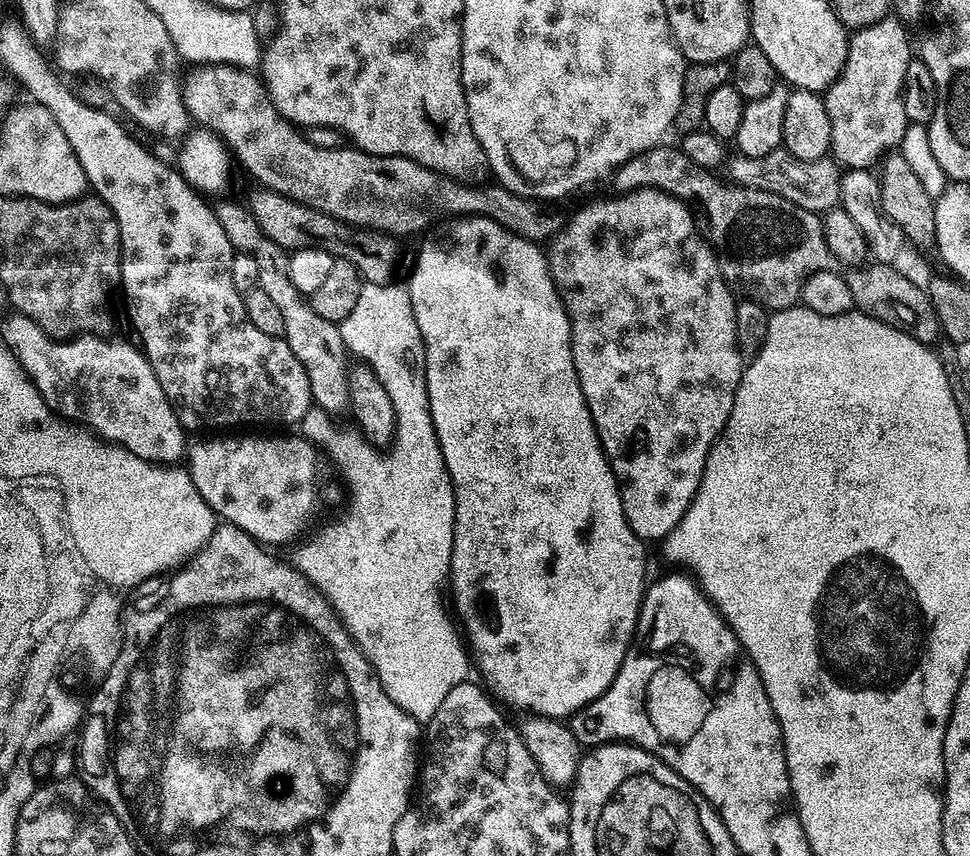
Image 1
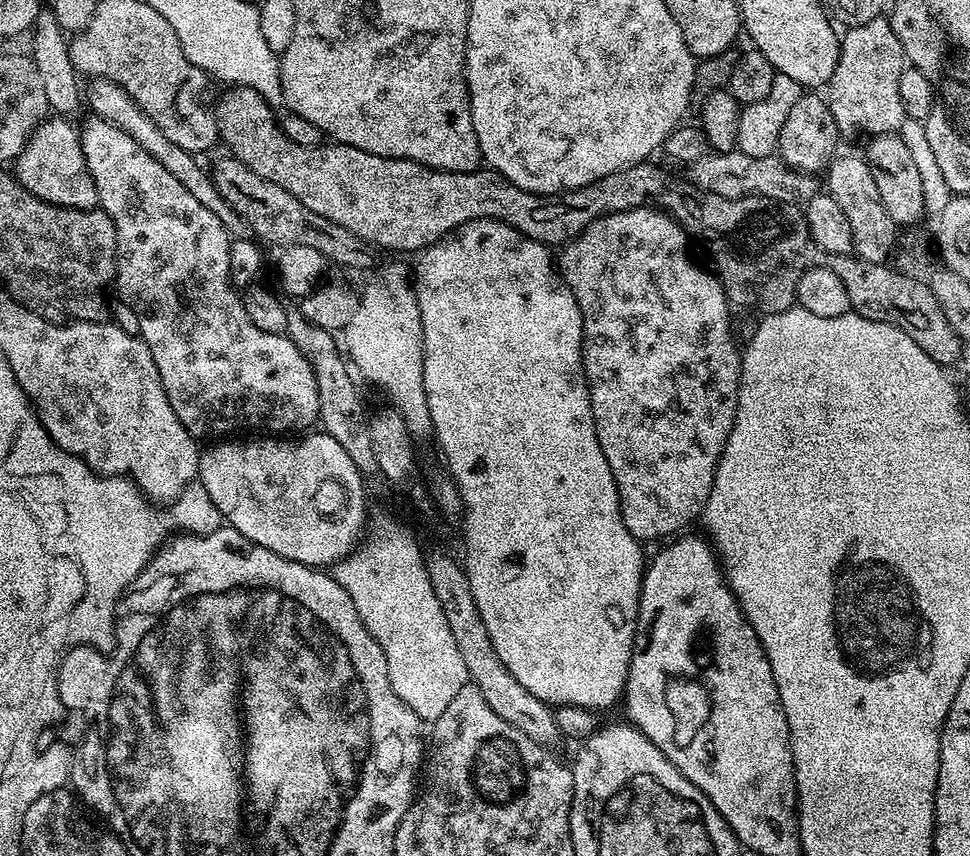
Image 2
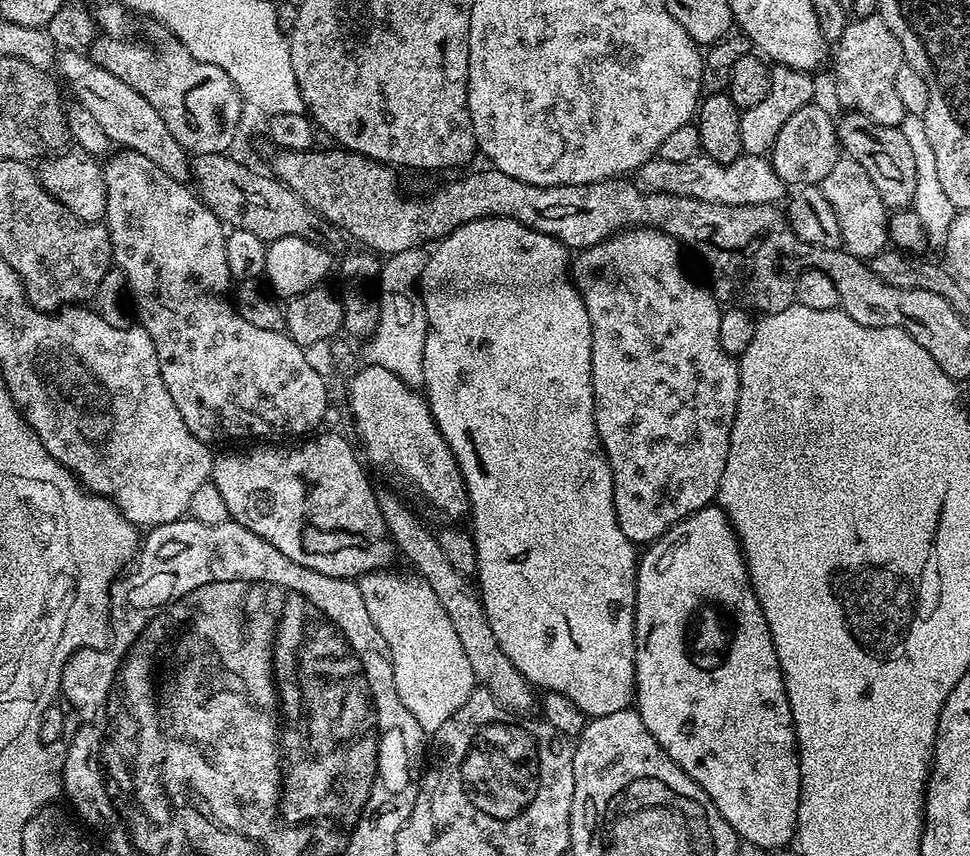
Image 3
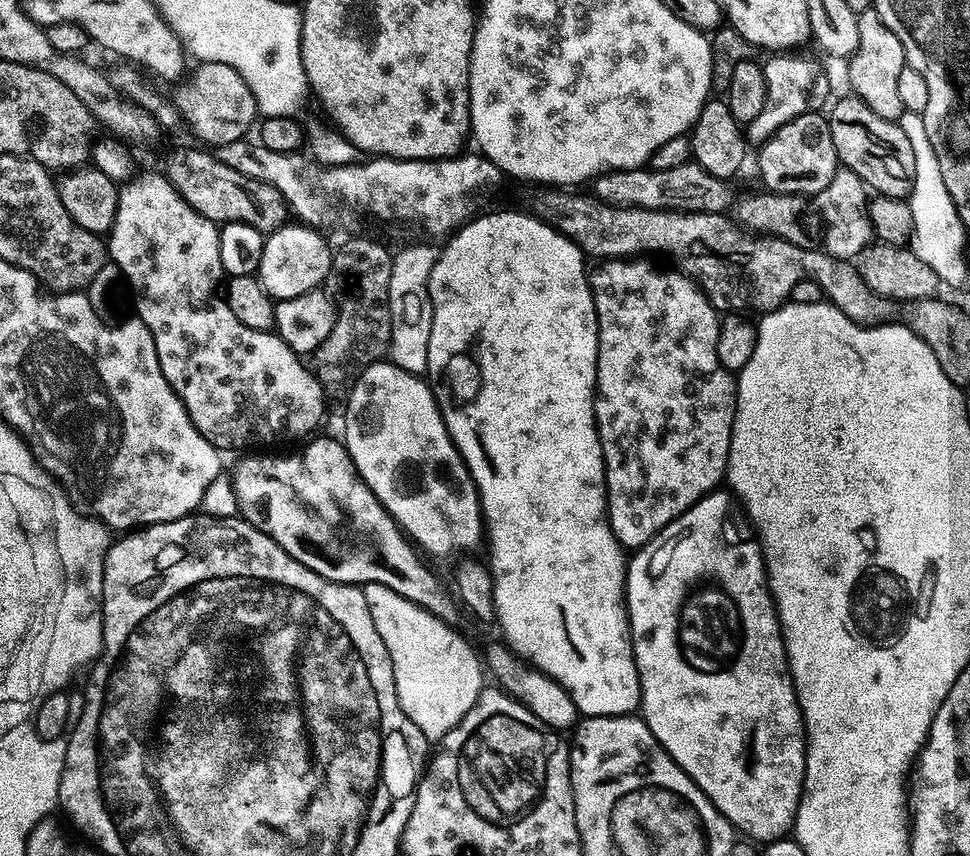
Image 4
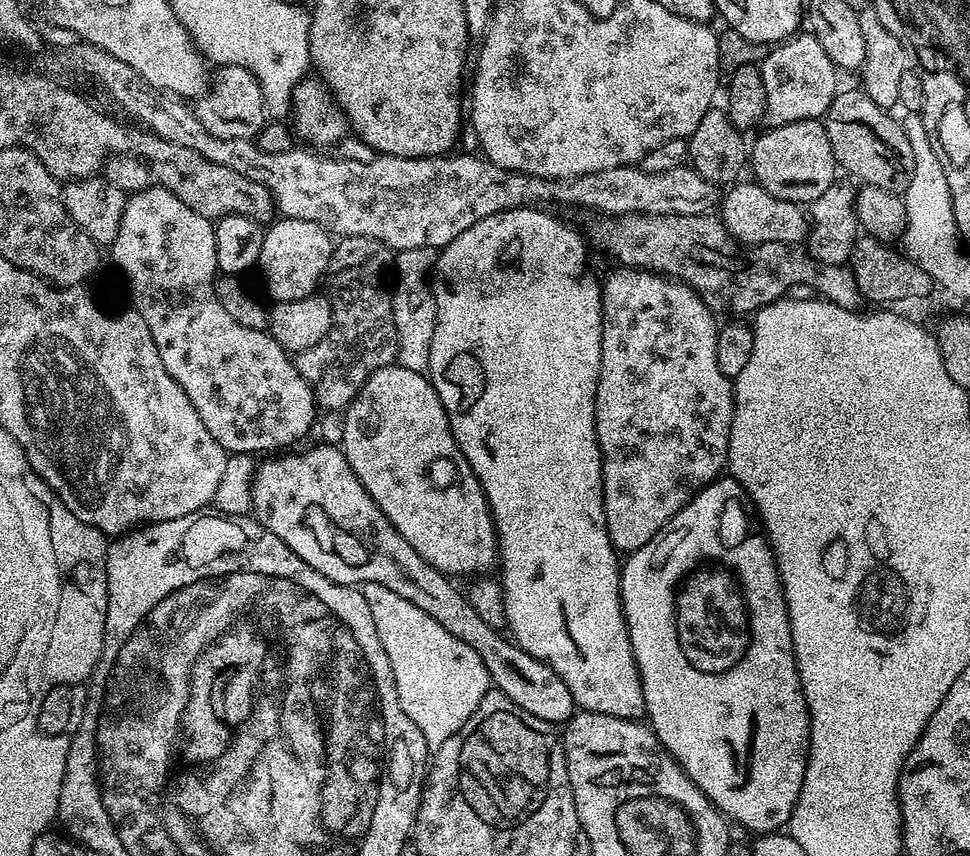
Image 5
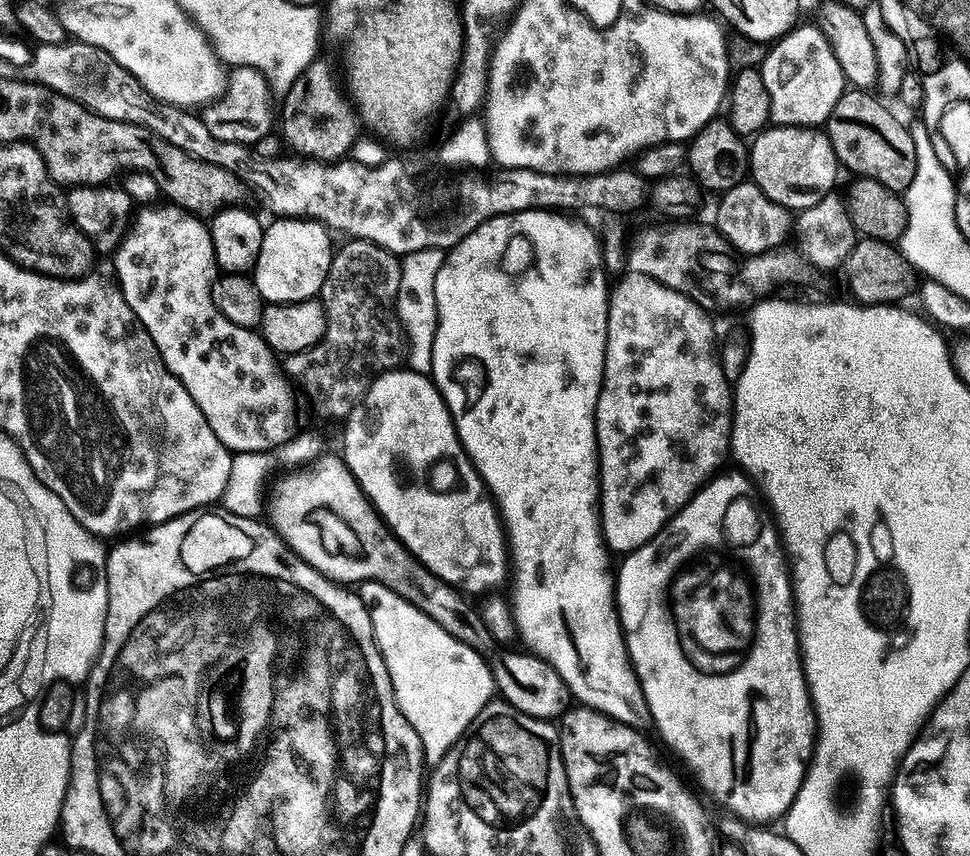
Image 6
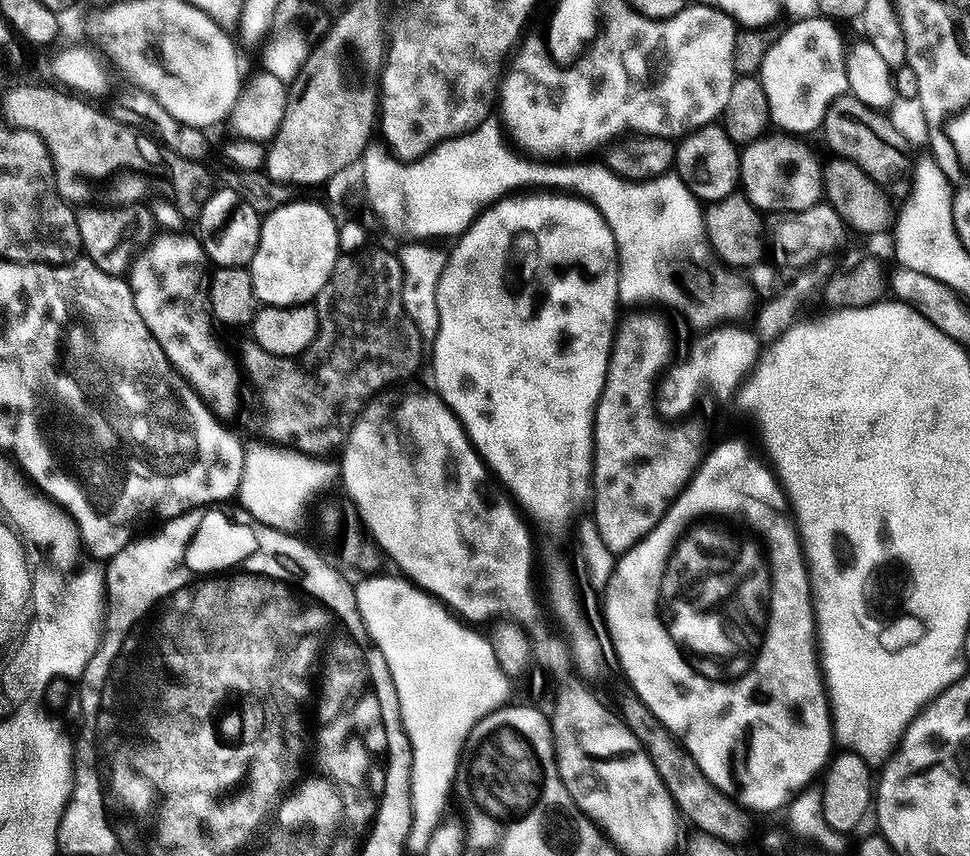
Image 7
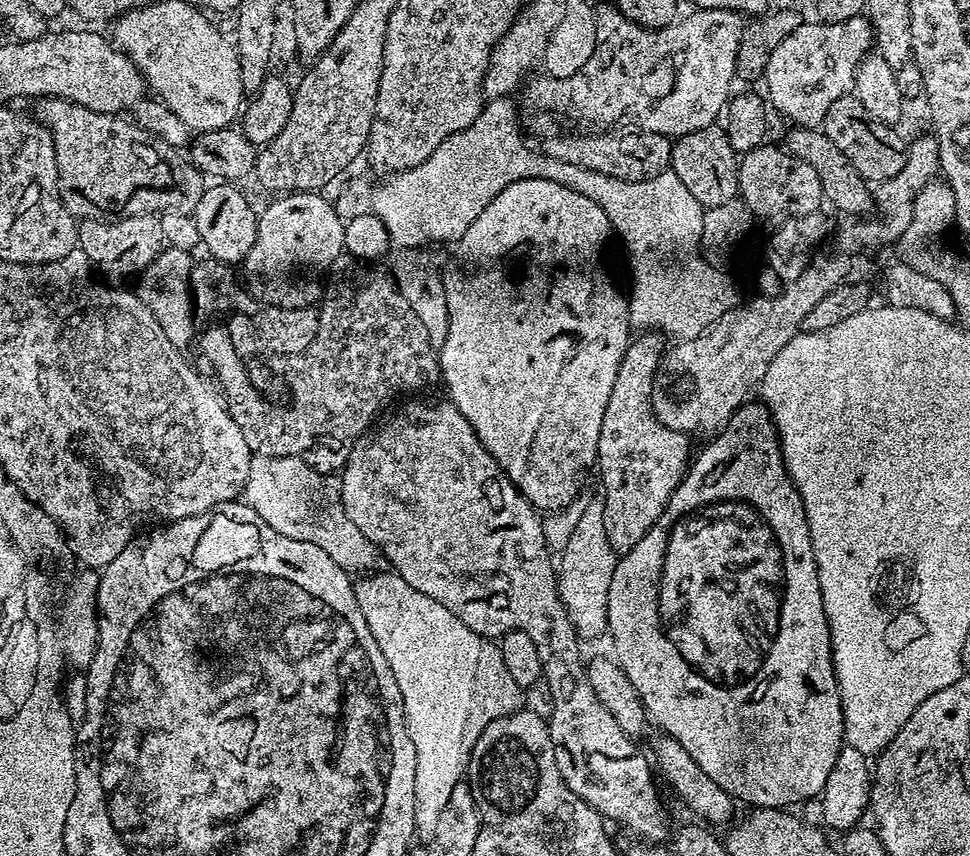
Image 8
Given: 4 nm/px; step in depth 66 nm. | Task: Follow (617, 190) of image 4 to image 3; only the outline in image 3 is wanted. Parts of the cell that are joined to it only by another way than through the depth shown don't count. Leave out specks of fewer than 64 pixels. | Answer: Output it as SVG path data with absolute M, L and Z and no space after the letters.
M742 154L734 162L718 163L709 156L698 155L690 162L667 162L659 156L648 160L638 170L639 183L649 191L672 193L678 197L696 198L716 205L778 204L787 197L788 186L765 156Z

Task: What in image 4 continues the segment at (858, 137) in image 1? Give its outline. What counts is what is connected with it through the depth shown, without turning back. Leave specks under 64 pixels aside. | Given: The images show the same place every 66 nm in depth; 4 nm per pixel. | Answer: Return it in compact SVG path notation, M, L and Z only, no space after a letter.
M875 10L859 13L856 52L847 57L846 64L848 84L852 87L849 89L854 95L866 102L866 106L870 106L870 110L874 110L878 118L899 121L900 115L905 112L902 102L898 99L898 74L902 74L906 66L904 51L894 30L890 30L890 26L886 26L886 22L878 18Z

